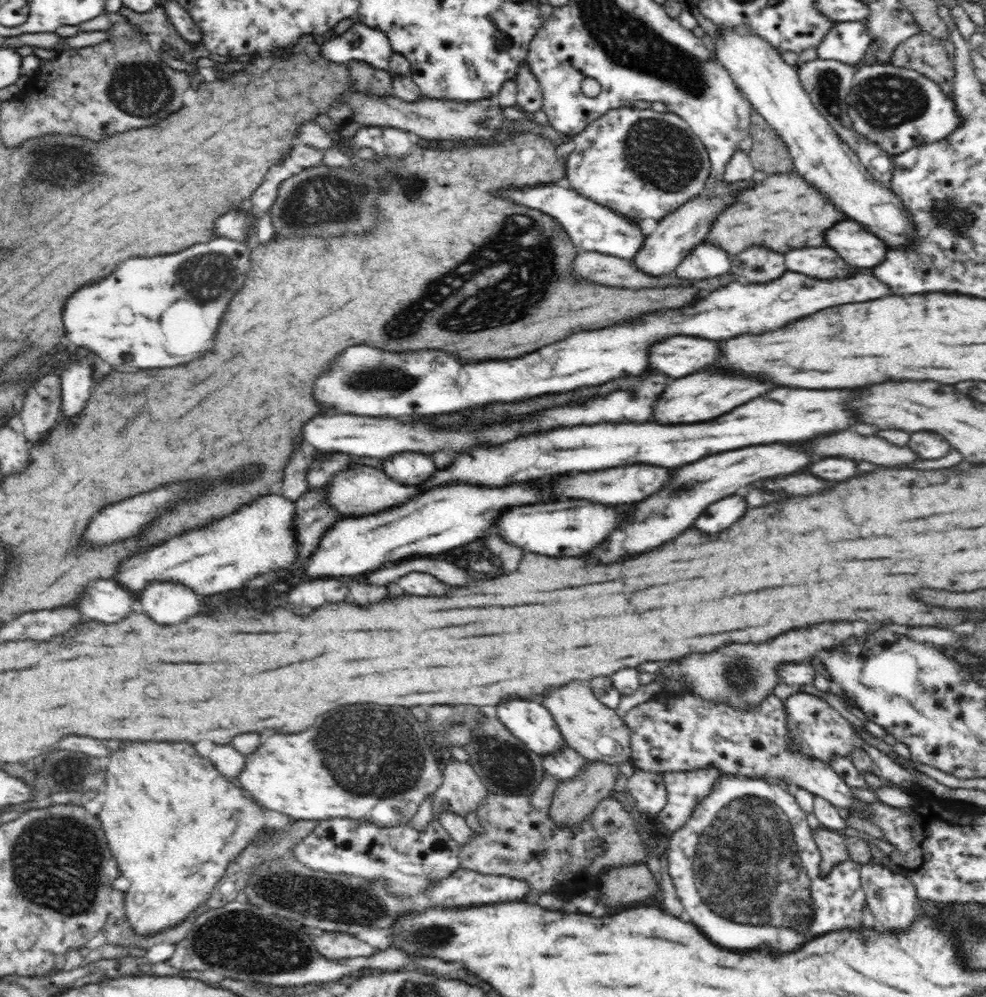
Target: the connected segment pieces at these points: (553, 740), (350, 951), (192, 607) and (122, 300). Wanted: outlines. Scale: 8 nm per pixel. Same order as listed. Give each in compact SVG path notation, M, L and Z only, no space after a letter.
M506 700L495 708L496 717L523 744L540 756L568 748L552 715L542 704Z
M324 932L314 940L320 954L326 958L350 958L350 956L370 956L376 952L374 946L359 940L357 935L343 932Z
M148 583L138 596L138 608L158 624L176 624L202 608L201 595L184 584Z
M214 238L209 241L204 241L200 244L190 245L182 252L176 254L166 254L166 256L140 256L140 258L128 258L122 266L116 268L116 272L112 272L108 278L90 284L86 288L80 288L76 294L70 296L66 308L64 308L64 326L68 332L70 342L74 342L76 346L84 346L90 348L92 352L96 352L104 362L108 362L110 366L124 366L124 370L136 366L136 368L170 368L170 366L178 366L178 364L186 364L198 356L202 356L204 352L208 352L214 346L214 334L218 330L218 324L222 320L222 314L228 306L228 302L232 300L232 296L242 288L246 272L251 268L250 248L237 240L228 240L227 238Z

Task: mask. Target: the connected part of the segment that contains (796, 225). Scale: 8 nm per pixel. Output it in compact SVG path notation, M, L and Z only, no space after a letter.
M794 170L761 177L754 186L742 190L736 200L722 210L709 230L708 242L724 248L728 254L738 254L756 244L768 246L780 254L786 254L792 248L826 246L826 230L846 220L846 216L842 216L822 192L806 184L806 180Z

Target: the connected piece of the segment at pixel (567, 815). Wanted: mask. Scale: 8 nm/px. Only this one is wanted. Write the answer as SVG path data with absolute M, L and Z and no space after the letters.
M588 761L585 767L574 778L567 781L560 781L557 784L556 792L552 796L548 815L554 823L572 826L585 819L596 807L597 804L608 798L614 792L616 780L620 776L618 765L608 764L600 761Z

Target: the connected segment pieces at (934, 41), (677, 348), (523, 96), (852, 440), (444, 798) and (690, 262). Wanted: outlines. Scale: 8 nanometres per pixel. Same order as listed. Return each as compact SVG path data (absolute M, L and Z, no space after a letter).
M926 31L910 36L898 44L890 63L897 67L906 67L934 79L946 95L953 96L953 78L955 63L948 58L943 42Z
M674 336L650 350L650 364L652 368L658 368L672 378L682 378L708 368L714 364L714 360L718 360L718 356L720 348L716 342L690 336Z
M522 63L514 78L517 86L516 106L526 112L538 112L543 105L543 90L538 79L530 71L528 63Z
M838 432L828 438L818 438L812 444L812 452L818 456L846 456L854 460L868 460L872 464L908 464L918 460L910 448L892 446L876 436L856 436L850 432Z
M447 761L442 784L433 792L432 820L437 820L437 816L446 811L463 817L468 812L475 812L489 794L483 780L468 762Z
M700 244L686 256L686 260L682 260L682 264L676 268L676 276L690 280L704 280L726 274L728 266L730 262L724 250Z

